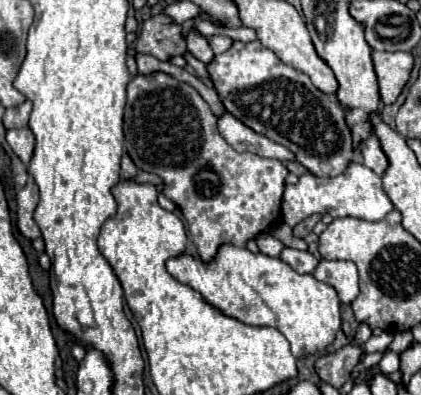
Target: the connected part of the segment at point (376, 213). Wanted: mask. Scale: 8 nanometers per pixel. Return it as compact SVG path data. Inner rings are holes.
M358 160L350 162L346 172L342 172L336 178L320 178L312 172L306 172L300 176L296 184L286 186L282 196L282 214L286 218L286 224L292 228L300 220L312 214L330 214L332 218L352 216L352 218L376 222L376 220L382 220L390 210L394 210L394 206L382 188L382 178Z

